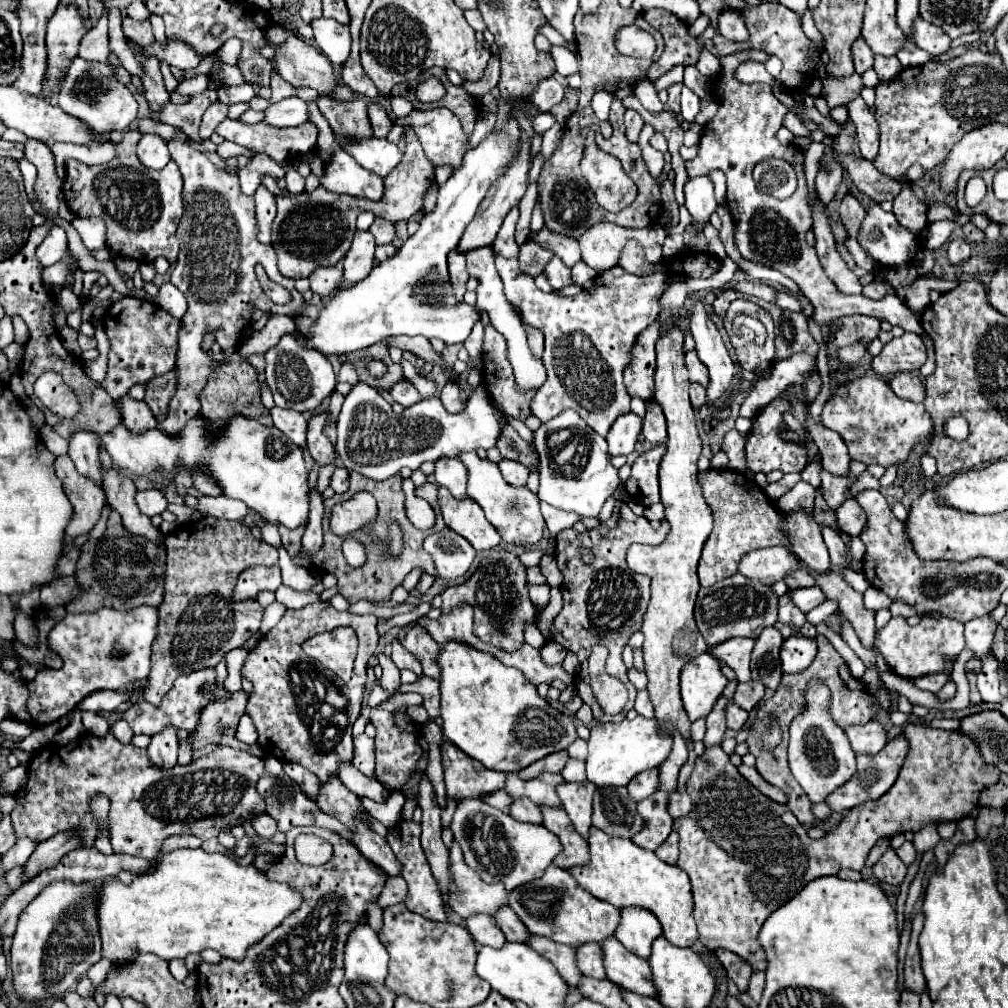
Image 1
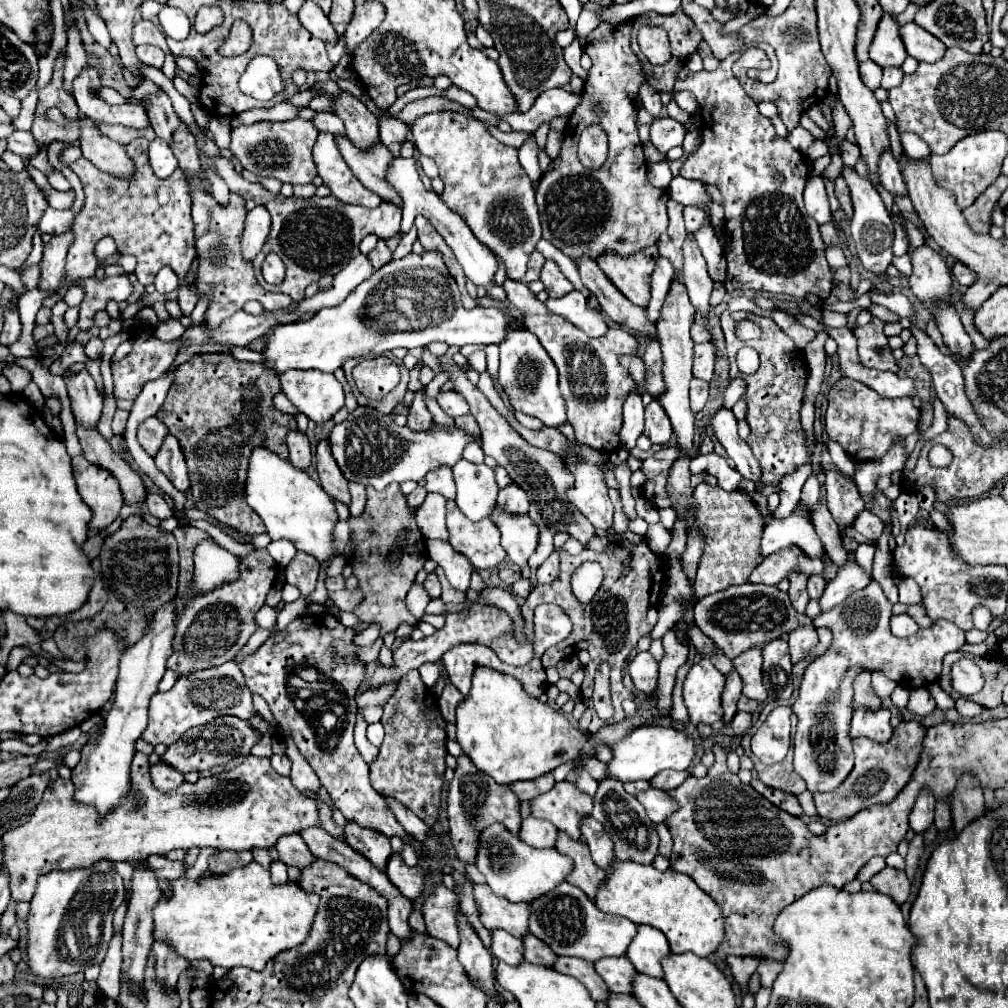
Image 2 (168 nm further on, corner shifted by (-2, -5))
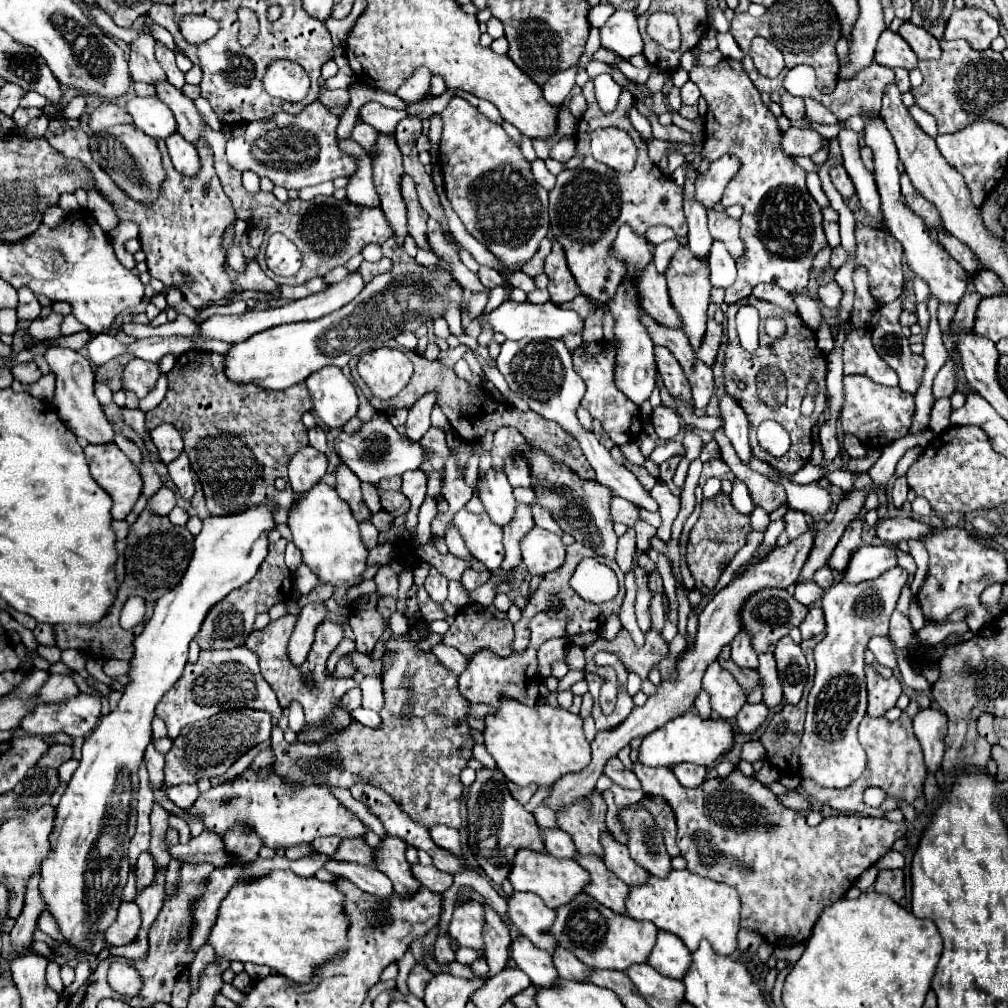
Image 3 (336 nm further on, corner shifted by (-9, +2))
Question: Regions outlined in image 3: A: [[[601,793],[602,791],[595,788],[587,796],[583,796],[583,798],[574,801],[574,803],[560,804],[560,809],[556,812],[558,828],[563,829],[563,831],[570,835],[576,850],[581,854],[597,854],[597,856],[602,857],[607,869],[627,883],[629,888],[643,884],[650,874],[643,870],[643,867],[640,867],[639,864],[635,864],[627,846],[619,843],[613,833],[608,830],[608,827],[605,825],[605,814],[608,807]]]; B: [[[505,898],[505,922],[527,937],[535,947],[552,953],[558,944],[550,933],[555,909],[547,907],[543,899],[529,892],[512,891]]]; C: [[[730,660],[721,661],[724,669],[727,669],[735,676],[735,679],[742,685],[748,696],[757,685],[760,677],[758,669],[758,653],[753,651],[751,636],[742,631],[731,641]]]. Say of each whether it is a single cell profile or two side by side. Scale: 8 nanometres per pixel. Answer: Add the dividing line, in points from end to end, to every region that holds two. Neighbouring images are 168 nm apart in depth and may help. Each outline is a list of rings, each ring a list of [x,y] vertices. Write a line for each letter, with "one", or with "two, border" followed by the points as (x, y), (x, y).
A: two, border (607, 830), (605, 829), (599, 835), (603, 857)
B: one
C: two, border (731, 659), (740, 669), (752, 668), (755, 670)

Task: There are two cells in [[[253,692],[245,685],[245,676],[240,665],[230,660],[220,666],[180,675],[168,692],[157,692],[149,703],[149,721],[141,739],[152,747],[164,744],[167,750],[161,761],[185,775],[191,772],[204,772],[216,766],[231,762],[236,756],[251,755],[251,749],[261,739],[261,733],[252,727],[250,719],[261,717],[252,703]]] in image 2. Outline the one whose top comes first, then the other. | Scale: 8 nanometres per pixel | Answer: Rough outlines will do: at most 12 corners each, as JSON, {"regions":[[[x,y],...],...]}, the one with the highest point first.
{"regions":[[[240,665],[180,675],[141,739],[171,746],[219,716],[261,717]],[[219,716],[189,728],[161,761],[185,775],[251,755],[261,733]]]}

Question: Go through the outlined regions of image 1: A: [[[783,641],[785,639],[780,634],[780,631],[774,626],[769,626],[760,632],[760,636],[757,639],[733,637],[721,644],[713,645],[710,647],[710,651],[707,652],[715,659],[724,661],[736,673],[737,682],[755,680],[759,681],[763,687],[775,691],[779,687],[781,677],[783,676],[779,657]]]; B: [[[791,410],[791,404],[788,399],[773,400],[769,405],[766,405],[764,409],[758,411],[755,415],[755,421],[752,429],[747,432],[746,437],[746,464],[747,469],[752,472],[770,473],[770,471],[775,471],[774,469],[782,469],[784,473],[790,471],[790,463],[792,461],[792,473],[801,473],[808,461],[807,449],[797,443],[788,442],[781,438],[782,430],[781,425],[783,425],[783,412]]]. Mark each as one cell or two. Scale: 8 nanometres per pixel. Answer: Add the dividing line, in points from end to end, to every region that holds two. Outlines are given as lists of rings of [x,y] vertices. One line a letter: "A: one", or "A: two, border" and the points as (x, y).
A: two, border (755, 639), (750, 652), (749, 669), (751, 679)
B: one

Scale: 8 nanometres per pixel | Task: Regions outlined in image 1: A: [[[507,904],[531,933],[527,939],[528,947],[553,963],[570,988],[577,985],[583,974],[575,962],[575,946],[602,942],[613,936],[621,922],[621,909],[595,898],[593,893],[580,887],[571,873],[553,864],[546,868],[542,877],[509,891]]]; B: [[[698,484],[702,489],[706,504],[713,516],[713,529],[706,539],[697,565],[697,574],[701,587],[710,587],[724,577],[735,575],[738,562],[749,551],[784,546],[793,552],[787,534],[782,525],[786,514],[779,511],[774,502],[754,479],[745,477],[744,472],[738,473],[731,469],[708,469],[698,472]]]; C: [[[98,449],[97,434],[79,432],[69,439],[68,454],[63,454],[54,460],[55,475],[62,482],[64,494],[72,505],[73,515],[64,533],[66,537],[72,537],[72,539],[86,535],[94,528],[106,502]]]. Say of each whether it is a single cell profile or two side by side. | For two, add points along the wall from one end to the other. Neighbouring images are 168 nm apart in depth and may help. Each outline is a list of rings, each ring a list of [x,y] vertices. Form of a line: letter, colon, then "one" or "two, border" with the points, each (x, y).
A: two, border (531, 934), (542, 935), (558, 943), (574, 947)
B: one
C: two, border (68, 454), (79, 474), (101, 485)

